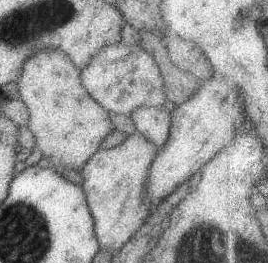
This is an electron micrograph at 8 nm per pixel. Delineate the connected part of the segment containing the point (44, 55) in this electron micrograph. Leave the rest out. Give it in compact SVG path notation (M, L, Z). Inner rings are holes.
M48 49L28 57L16 79L20 99L28 107L28 127L36 139L36 148L42 157L50 159L50 166L60 174L68 169L80 172L86 161L99 150L102 139L115 129L109 111L84 89L80 72L62 49Z

